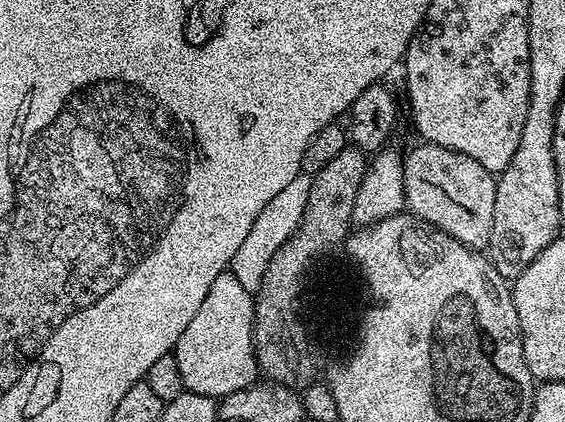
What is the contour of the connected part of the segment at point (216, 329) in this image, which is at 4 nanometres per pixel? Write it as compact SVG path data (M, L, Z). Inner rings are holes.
M225 271L218 275L218 279L214 279L210 291L206 291L206 299L202 299L202 307L198 307L198 312L194 319L190 319L186 331L182 331L174 350L182 374L182 383L187 392L219 399L257 384L256 351L252 347L252 319L255 315L253 290L242 287L242 283L238 283L231 271Z

